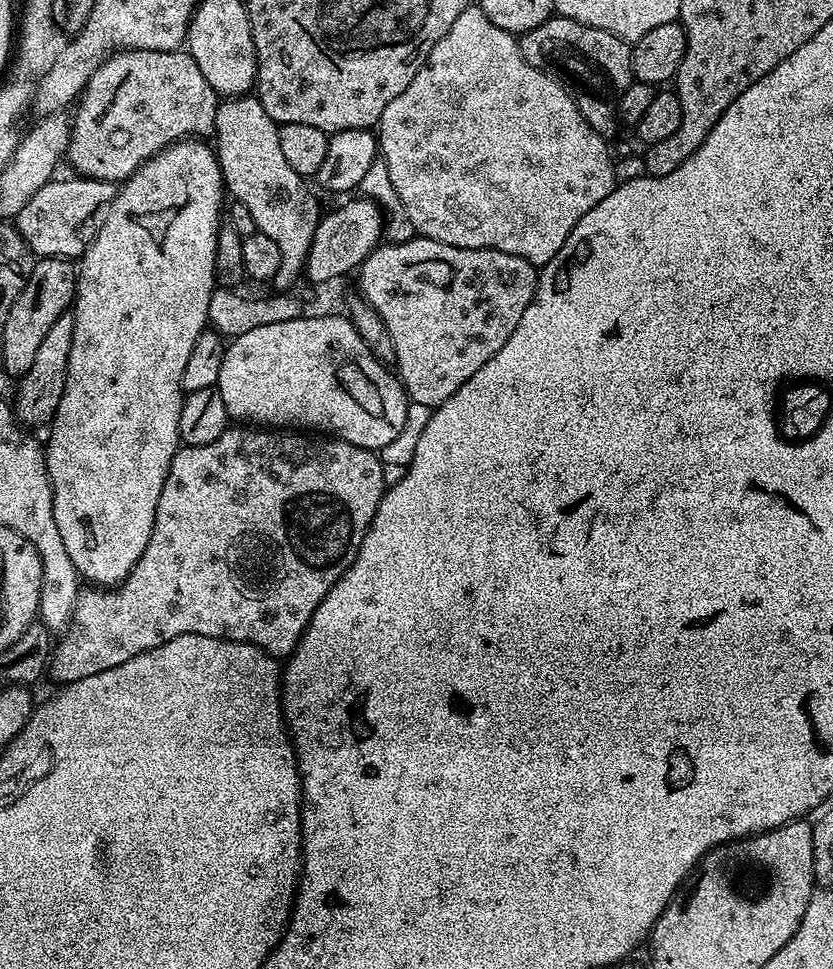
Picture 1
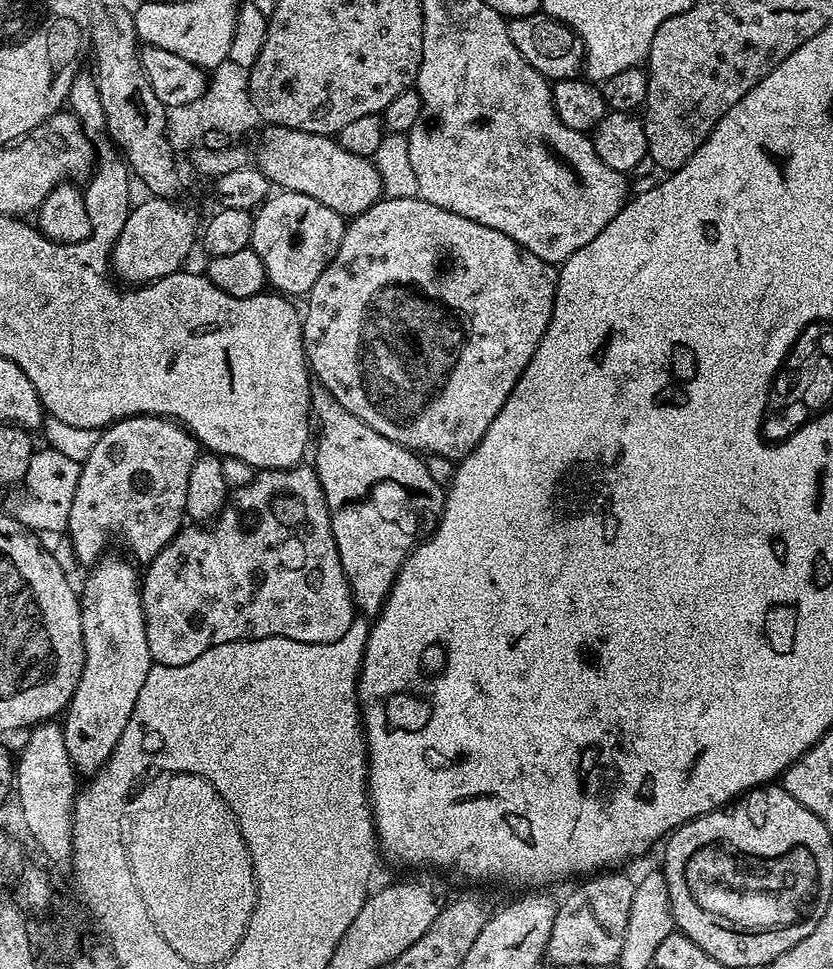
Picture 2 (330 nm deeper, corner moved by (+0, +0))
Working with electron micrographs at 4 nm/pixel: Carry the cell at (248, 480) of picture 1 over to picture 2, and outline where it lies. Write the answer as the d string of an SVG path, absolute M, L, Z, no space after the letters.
M297 466L294 468L269 468L260 470L255 473L256 480L252 480L249 484L244 484L240 489L233 491L230 496L230 502L225 504L220 515L214 521L216 532L211 532L208 526L185 526L180 529L179 534L175 536L171 542L162 549L157 556L147 565L148 573L145 571L142 576L142 595L144 597L144 621L146 622L146 646L150 646L150 654L153 661L162 666L186 666L186 662L194 662L194 658L198 658L198 654L206 654L206 650L210 650L213 646L222 646L226 642L238 642L239 640L261 640L262 638L270 638L271 636L281 636L282 638L294 638L294 642L310 642L311 644L325 644L326 642L338 642L338 638L342 638L342 634L346 634L346 630L350 630L353 620L357 619L358 612L352 603L352 587L348 584L346 574L342 570L342 562L338 558L338 546L334 542L334 534L330 526L330 514L326 506L326 498L324 491L320 485L320 480L316 477L315 467Z

